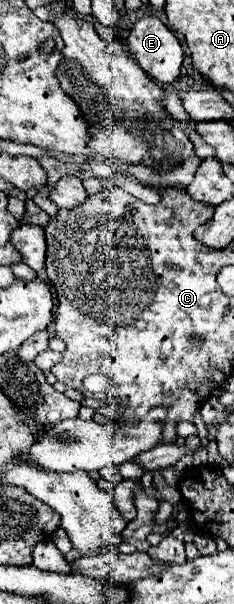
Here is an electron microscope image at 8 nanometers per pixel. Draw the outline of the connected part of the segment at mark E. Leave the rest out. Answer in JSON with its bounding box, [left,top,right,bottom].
[128,16,182,84]

